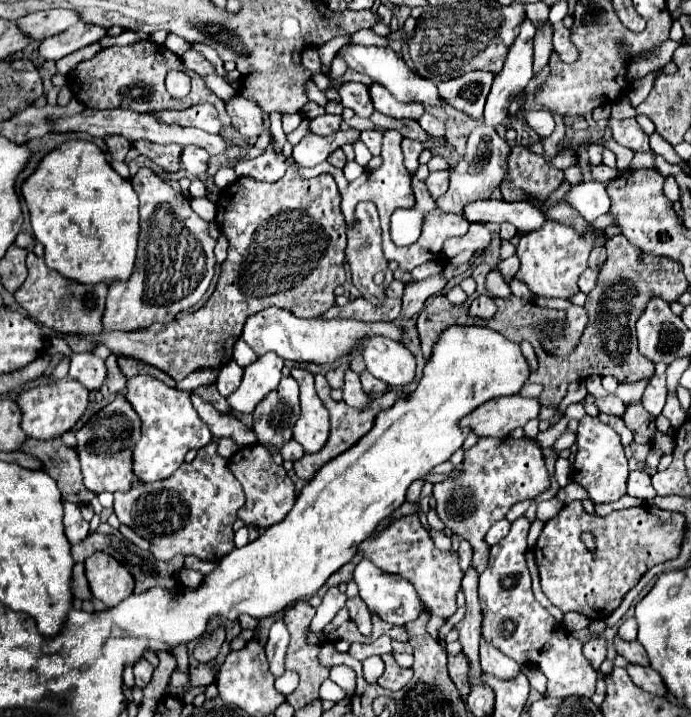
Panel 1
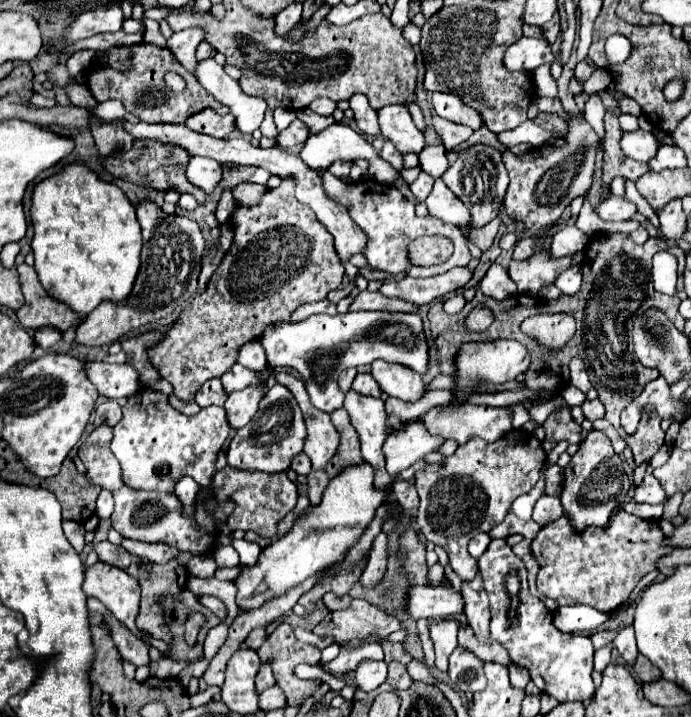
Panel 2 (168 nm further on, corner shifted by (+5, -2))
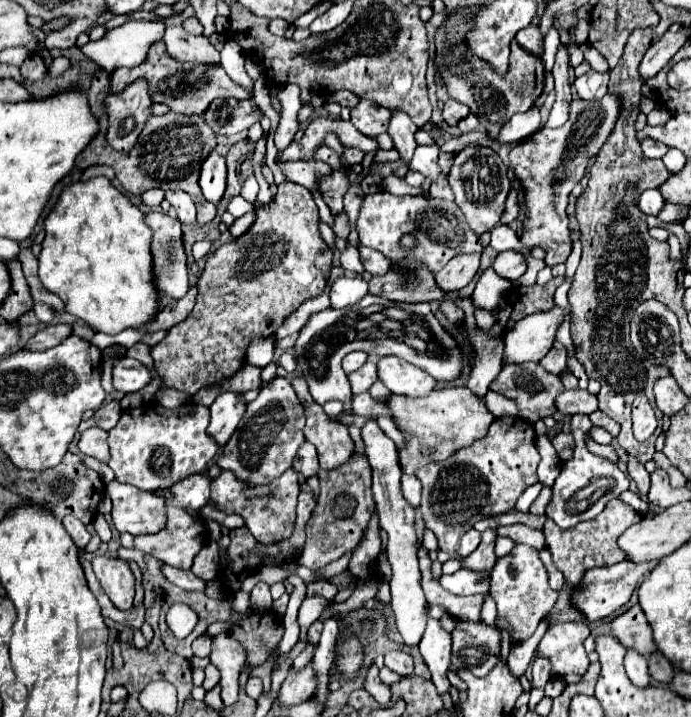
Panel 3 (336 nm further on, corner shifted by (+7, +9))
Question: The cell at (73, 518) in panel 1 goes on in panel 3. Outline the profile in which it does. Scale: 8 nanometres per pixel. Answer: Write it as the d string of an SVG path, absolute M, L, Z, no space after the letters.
M65 517L63 519L63 527L65 527L65 531L71 535L71 539L75 541L75 545L79 547L79 549L83 549L87 543L89 543L89 539L91 539L91 535L89 535L89 531L85 529L85 525L77 519L77 517Z

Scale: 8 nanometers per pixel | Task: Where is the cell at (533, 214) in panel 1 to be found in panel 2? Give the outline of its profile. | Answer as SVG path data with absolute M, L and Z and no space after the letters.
M441 178L435 180L435 186L427 196L425 204L431 216L437 216L449 224L471 228L471 214L467 212L467 206L443 184Z

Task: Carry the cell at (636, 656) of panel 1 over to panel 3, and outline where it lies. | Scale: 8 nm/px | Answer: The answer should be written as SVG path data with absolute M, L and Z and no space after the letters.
M653 653L649 657L649 673L655 679L655 683L667 685L667 683L671 683L675 669L673 669L673 665L669 665L669 661L661 653Z

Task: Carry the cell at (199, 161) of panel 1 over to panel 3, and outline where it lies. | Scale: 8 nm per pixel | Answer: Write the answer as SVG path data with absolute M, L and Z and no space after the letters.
M211 153L207 161L201 165L201 177L199 185L203 189L203 197L217 205L225 193L225 181L227 181L227 167L225 167L225 157Z

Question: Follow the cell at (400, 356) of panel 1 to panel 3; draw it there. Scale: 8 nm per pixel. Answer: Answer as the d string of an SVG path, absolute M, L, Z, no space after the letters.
M381 357L381 361L377 365L379 365L381 381L395 395L425 397L437 385L437 381L433 377L429 377L423 369L407 363L405 359Z

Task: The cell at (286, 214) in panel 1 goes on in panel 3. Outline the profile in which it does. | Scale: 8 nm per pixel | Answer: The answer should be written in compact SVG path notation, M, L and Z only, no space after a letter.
M287 181L279 185L273 203L257 209L257 219L243 237L235 239L233 245L221 245L207 257L197 283L199 295L191 315L177 323L167 337L151 349L155 371L161 375L165 387L195 395L203 387L231 379L245 365L245 353L253 339L275 335L287 315L291 315L303 301L323 293L327 285L325 277L331 273L333 253L321 239L317 225L319 211L311 191Z

